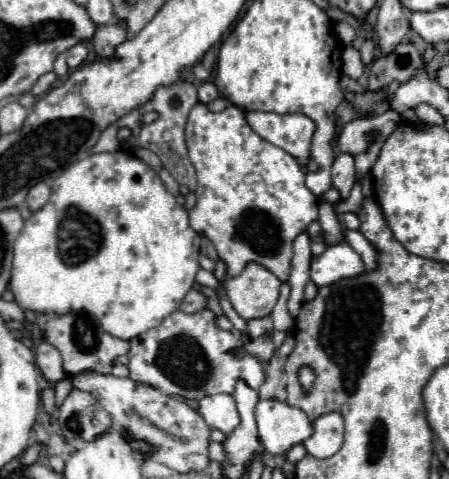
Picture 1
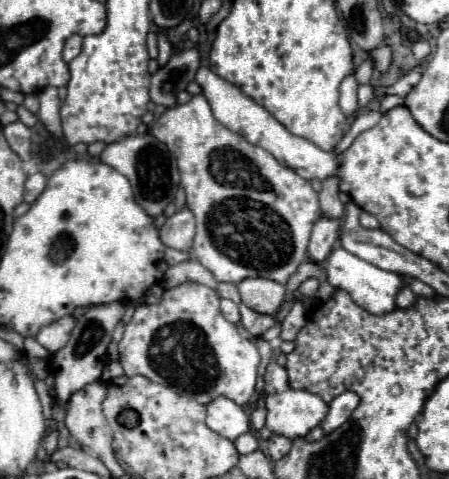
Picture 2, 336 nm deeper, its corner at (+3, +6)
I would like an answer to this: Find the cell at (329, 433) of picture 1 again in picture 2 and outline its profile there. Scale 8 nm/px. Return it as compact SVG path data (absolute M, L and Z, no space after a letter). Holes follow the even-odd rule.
M344 392L340 396L336 396L332 402L330 402L330 410L322 422L322 430L324 434L330 434L334 432L336 428L340 428L352 414L352 410L358 406L360 398L354 394L354 392Z

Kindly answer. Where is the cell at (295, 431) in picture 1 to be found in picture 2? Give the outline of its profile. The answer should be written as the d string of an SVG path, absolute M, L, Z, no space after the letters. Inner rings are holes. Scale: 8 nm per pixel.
M292 390L266 396L266 428L286 438L306 436L326 416L328 404L306 390Z

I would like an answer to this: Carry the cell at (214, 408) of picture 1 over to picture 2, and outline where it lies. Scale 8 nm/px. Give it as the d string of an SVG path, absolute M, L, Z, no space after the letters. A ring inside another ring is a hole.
M218 396L216 400L212 400L206 406L206 412L206 424L228 440L236 440L238 436L250 432L250 418L244 408L226 396Z

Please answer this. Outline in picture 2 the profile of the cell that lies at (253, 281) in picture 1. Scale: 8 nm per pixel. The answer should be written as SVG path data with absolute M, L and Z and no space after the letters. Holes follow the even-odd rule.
M246 278L238 284L242 302L260 314L276 314L284 302L286 288L268 278Z

